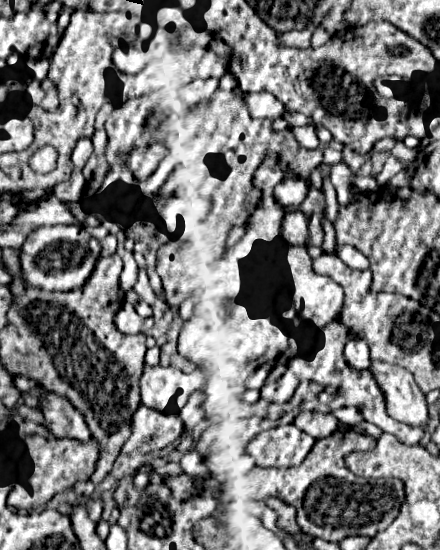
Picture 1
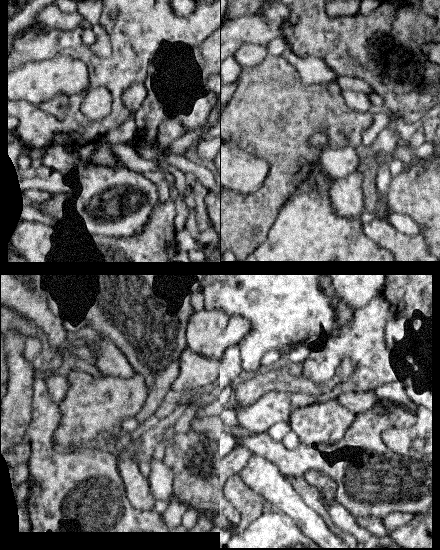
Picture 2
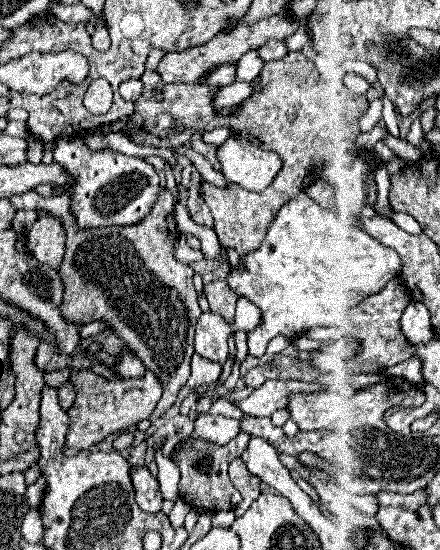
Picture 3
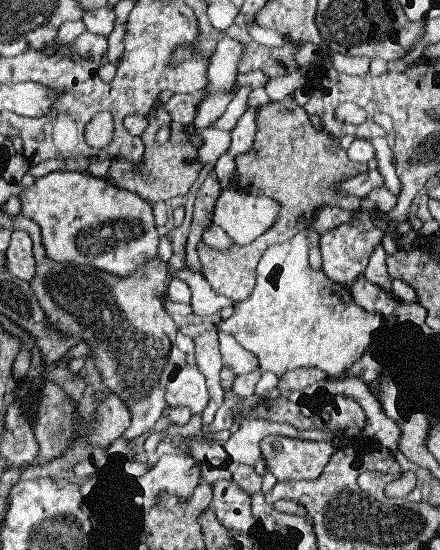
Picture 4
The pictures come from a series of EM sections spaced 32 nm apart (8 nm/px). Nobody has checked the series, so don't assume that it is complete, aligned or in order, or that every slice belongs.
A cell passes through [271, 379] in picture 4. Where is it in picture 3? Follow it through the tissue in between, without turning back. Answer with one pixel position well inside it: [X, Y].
[279, 344]

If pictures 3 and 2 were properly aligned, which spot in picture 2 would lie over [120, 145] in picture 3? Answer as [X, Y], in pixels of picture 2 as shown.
[119, 155]

